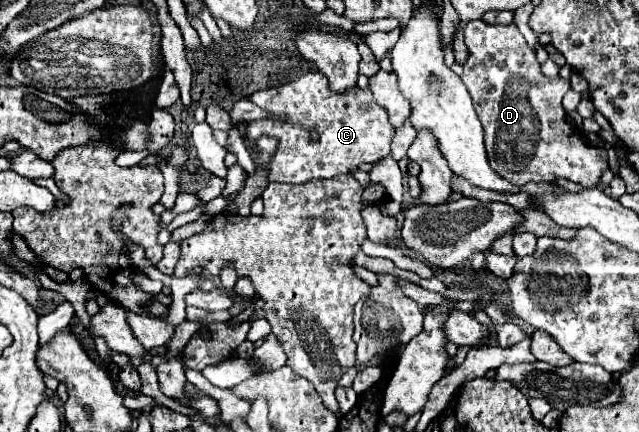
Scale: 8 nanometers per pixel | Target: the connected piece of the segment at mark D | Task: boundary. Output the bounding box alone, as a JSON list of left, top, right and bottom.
[461,19,609,185]

